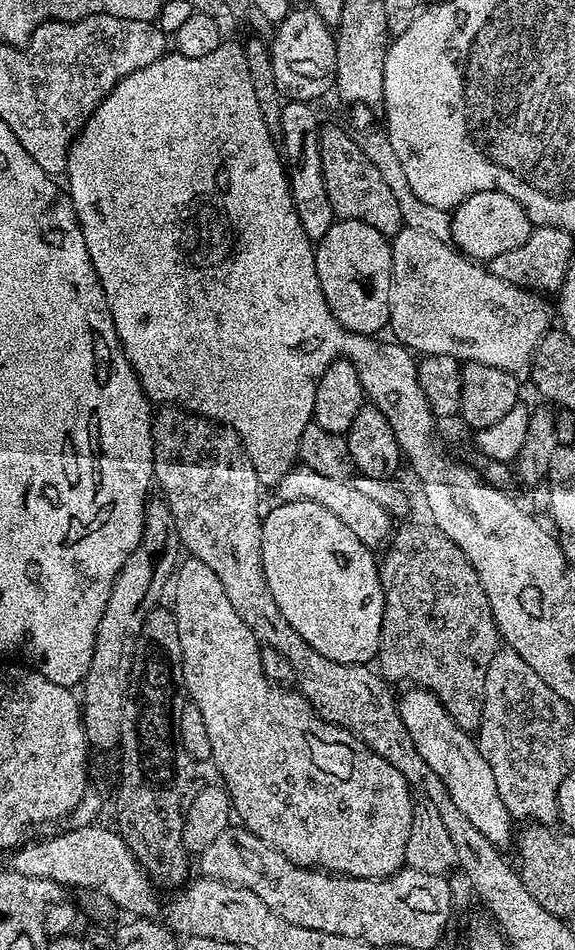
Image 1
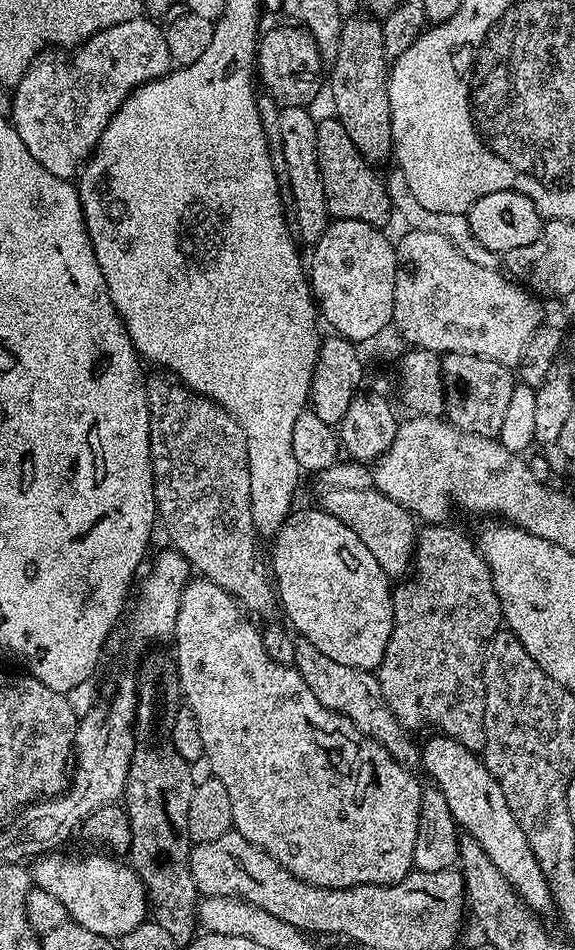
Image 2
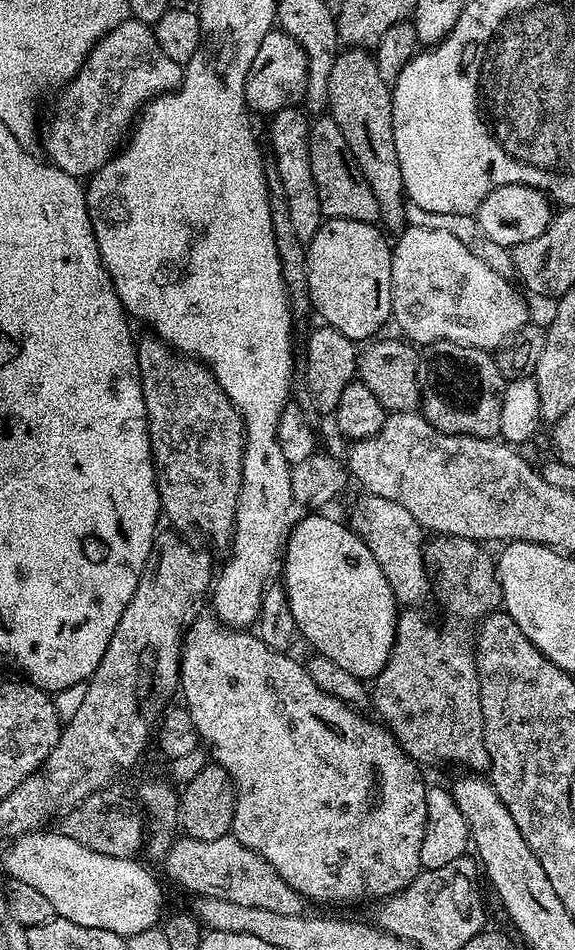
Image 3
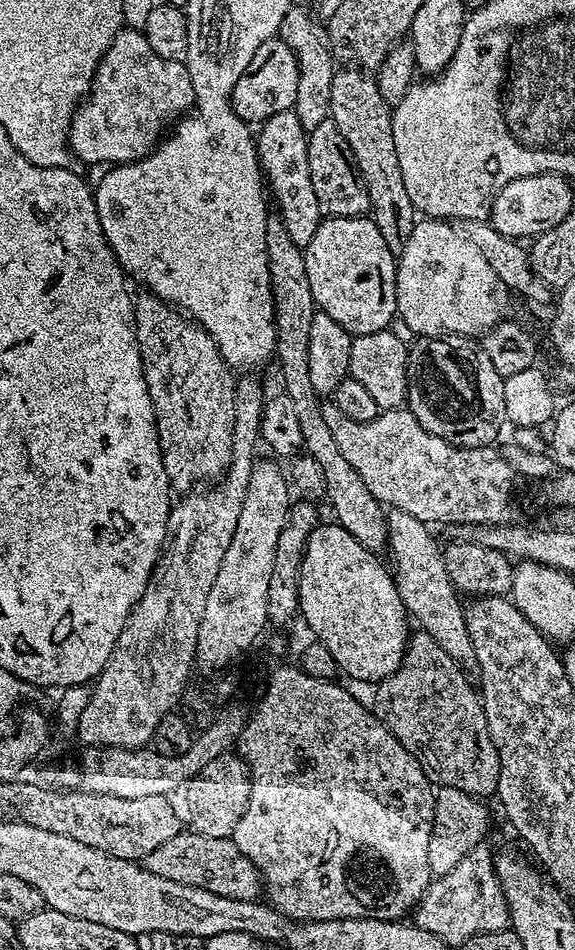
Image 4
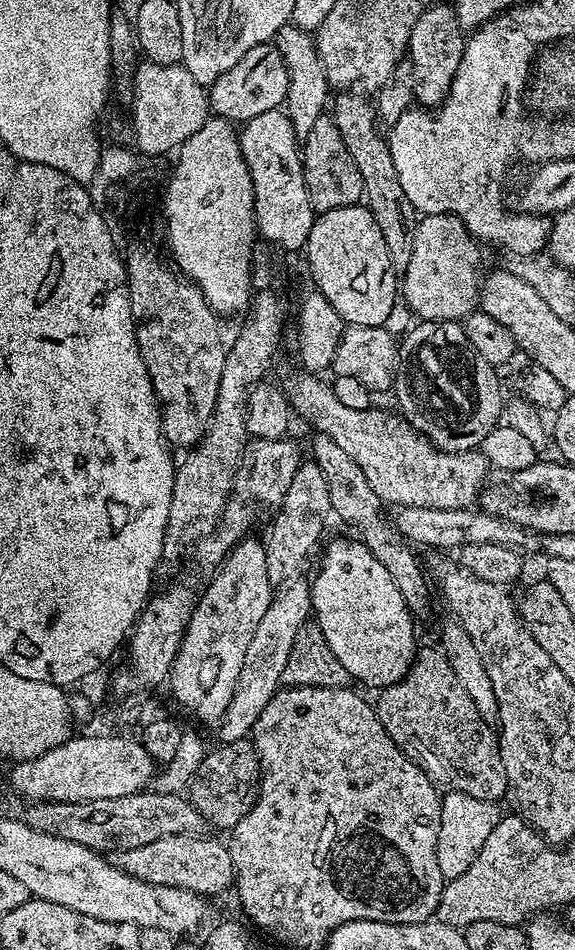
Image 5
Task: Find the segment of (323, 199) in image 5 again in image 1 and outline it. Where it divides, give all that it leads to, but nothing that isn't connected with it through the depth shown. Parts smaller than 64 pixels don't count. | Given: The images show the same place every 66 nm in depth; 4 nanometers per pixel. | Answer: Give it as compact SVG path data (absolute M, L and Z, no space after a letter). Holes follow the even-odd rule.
M325 123L320 129L318 146L322 154L322 178L326 182L326 198L330 198L332 214L336 220L357 220L374 226L389 238L404 227L396 199L386 186L385 179L370 159L351 137L347 127Z

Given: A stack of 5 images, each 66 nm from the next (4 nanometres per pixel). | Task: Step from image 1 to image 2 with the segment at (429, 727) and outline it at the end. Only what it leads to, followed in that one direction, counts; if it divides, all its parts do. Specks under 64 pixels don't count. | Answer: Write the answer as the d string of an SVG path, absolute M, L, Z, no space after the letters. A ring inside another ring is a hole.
M432 734L422 744L422 768L433 776L435 787L440 789L446 798L446 806L454 814L457 825L467 835L473 836L481 844L492 863L498 866L513 890L523 900L524 906L535 914L552 912L552 890L540 865L539 858L530 850L530 842L526 842L526 834L522 826L518 826L518 818L510 810L506 802L506 794L502 794L502 786L490 774L483 759L457 740L443 734Z

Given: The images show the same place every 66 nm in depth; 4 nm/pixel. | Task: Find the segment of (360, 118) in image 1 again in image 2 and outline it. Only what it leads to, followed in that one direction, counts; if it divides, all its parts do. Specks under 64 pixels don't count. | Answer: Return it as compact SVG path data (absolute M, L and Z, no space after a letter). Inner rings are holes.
M399 168L392 169L392 172L389 176L385 177L384 181L387 186L388 197L390 198L392 208L390 218L387 219L384 227L381 228L381 232L393 246L400 244L402 238L413 232L441 234L442 237L446 237L451 241L464 257L469 258L470 262L475 262L478 266L486 266L487 269L497 269L499 267L499 253L488 250L486 246L482 246L474 238L473 231L470 230L468 218L465 213L445 214L426 209L426 206L422 205L422 202L418 201L418 198L412 195L410 184Z

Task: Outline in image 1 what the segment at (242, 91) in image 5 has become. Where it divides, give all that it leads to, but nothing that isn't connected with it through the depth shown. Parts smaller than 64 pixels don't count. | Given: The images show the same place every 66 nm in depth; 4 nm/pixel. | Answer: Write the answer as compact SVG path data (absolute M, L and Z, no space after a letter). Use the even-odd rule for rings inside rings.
M303 6L293 7L285 20L275 25L276 33L270 39L270 51L272 53L272 65L274 66L274 78L285 101L303 100L305 102L316 102L319 96L324 96L335 89L335 31L319 16L313 8Z

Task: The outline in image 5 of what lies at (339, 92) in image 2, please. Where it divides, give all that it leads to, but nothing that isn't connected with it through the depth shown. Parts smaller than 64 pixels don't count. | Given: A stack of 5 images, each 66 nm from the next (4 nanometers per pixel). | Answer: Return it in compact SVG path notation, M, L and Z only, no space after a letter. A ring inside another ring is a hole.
M339 93L337 97L332 104L332 117L342 134L343 141L346 142L347 149L358 163L358 170L364 183L366 207L374 214L374 222L378 222L378 230L382 230L386 238L386 246L390 250L393 265L408 266L411 262L418 213L410 198L406 198L402 182L398 182L398 170L394 168L393 155L389 150L387 139L382 132L381 134L378 132L375 105L359 93Z

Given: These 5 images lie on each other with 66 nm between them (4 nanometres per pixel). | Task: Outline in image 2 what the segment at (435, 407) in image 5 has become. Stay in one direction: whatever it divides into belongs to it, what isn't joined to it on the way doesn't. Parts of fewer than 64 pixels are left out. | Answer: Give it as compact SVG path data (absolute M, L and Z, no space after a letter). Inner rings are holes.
M446 352L440 356L440 373L444 383L444 416L455 428L479 436L499 437L510 396L516 384L505 365L474 354Z

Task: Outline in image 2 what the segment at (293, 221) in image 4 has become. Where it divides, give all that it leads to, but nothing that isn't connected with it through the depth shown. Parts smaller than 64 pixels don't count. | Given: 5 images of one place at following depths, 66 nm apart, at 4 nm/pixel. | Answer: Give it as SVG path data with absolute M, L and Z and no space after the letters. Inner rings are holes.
M281 108L280 110L280 133L282 134L282 158L289 166L290 182L293 186L293 194L296 199L294 207L294 228L299 239L314 246L318 238L328 229L330 217L326 206L326 190L322 190L322 174L318 170L318 138L316 137L317 117L311 116L308 108Z

